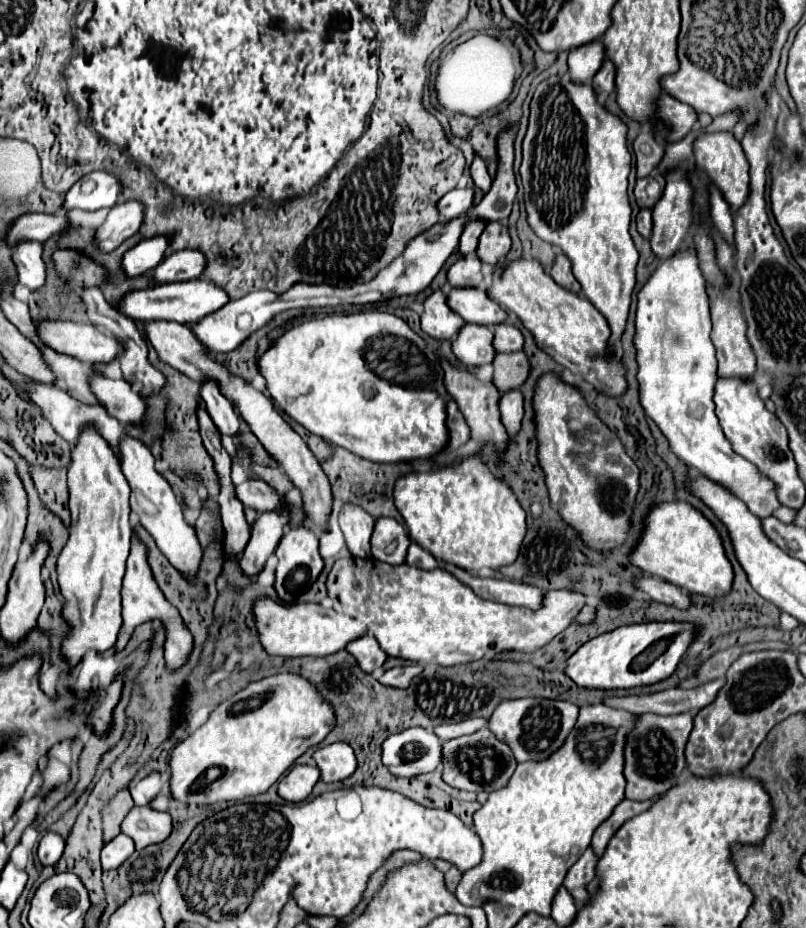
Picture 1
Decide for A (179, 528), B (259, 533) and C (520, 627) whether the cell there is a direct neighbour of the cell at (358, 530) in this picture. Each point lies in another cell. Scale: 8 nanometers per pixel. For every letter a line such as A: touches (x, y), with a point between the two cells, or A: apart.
A: apart
B: apart
C: touches (361, 558)

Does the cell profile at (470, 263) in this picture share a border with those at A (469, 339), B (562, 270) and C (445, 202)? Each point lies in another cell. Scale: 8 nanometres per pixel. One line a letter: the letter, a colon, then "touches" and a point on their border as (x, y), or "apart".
A: apart
B: apart
C: apart

